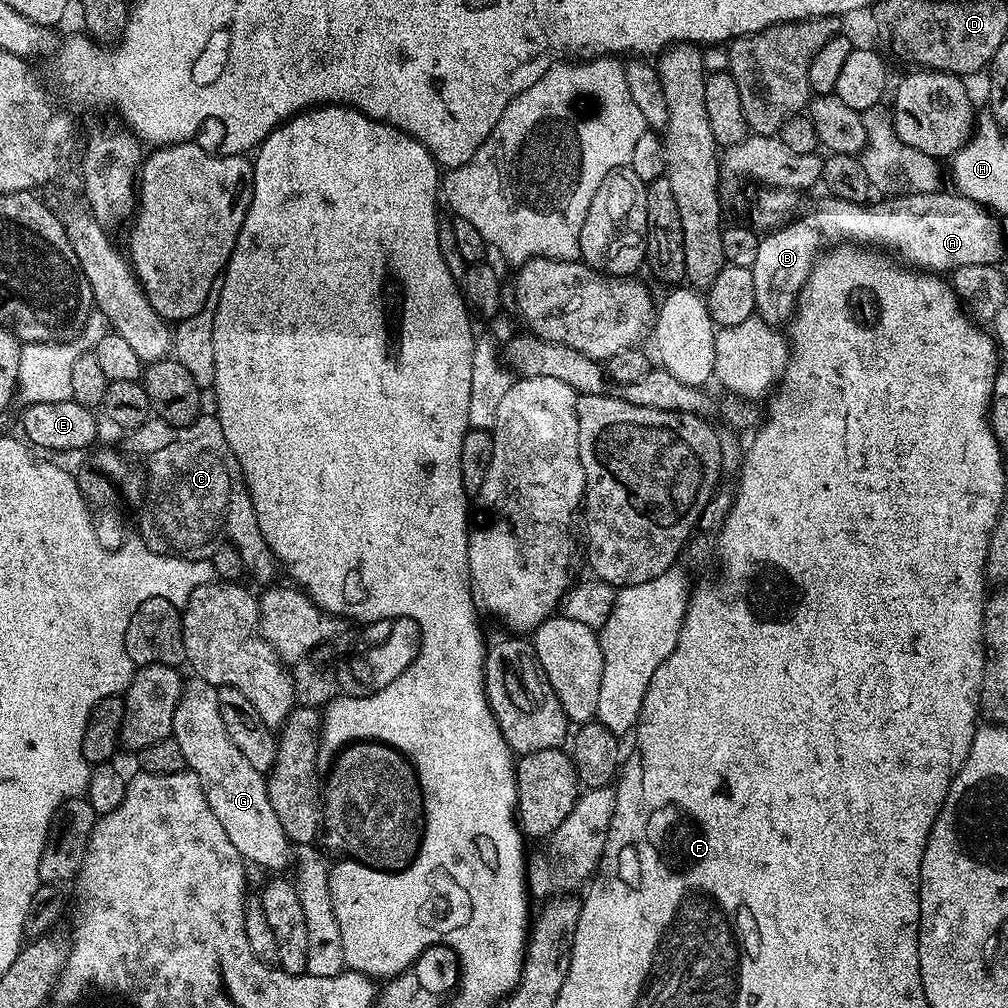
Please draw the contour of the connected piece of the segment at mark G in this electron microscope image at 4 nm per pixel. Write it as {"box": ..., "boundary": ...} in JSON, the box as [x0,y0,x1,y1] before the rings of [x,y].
{"box":[172,678,294,868],"boundary":[[[192,678],[185,683],[184,693],[180,695],[178,702],[178,710],[174,712],[174,726],[172,727],[172,736],[178,742],[178,746],[182,746],[182,754],[184,755],[185,765],[204,783],[204,793],[210,802],[210,810],[214,810],[214,818],[218,818],[218,822],[222,822],[222,830],[226,830],[226,838],[230,838],[230,842],[234,842],[234,850],[238,850],[238,854],[243,856],[249,865],[261,864],[264,868],[284,868],[294,856],[294,848],[290,843],[288,835],[282,830],[282,822],[278,822],[278,814],[274,814],[274,806],[270,806],[270,798],[268,797],[268,786],[265,777],[258,770],[254,770],[254,766],[250,766],[250,762],[246,762],[246,758],[242,758],[242,750],[238,750],[238,746],[234,746],[234,742],[230,742],[230,734],[226,734],[226,722],[222,722],[222,714],[220,713],[220,703],[218,702],[218,689],[215,684],[208,684],[205,680]]]}

